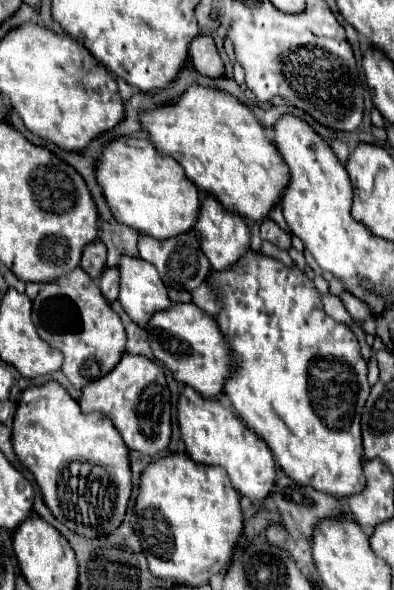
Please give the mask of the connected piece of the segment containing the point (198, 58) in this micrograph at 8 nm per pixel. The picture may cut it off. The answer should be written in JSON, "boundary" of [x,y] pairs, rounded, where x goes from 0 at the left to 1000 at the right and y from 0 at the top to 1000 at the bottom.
{"boundary":[[[505,58],[500,68],[480,75],[480,98],[505,125],[520,125],[536,132],[566,129],[566,105],[551,92],[541,64]]]}

